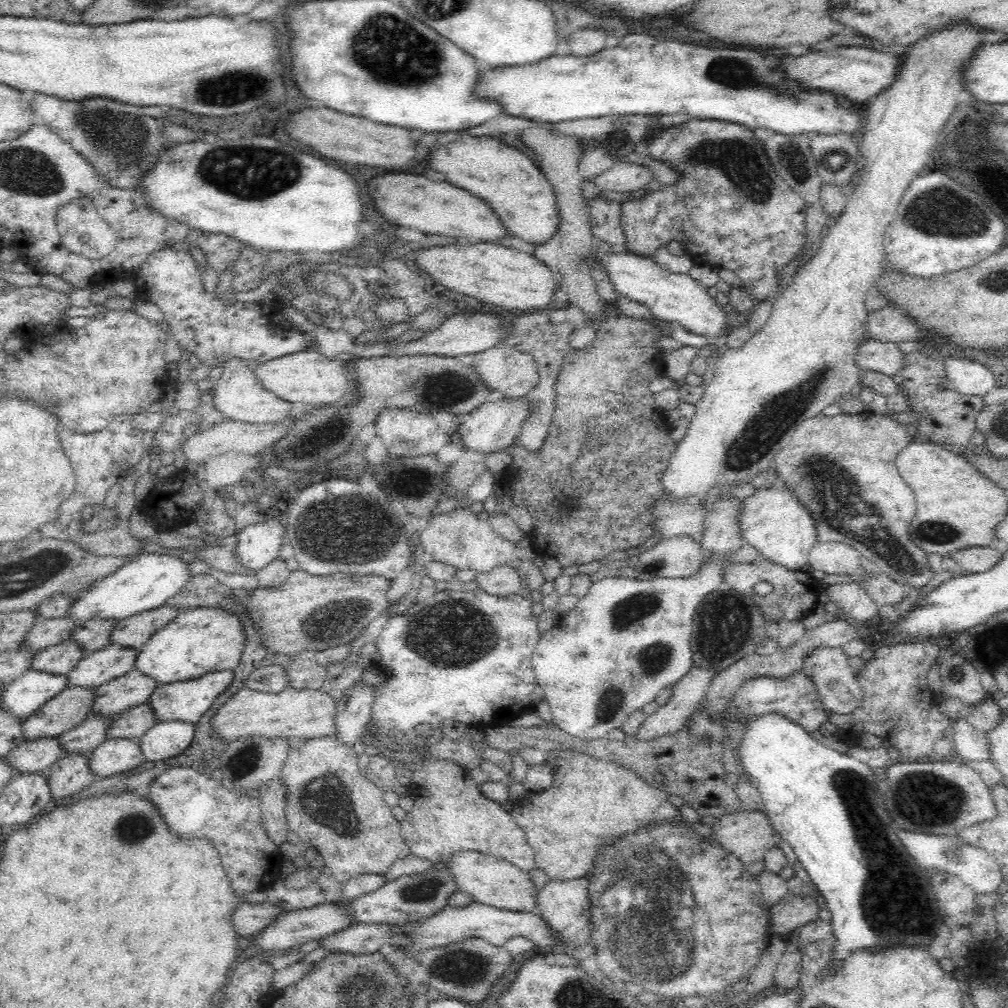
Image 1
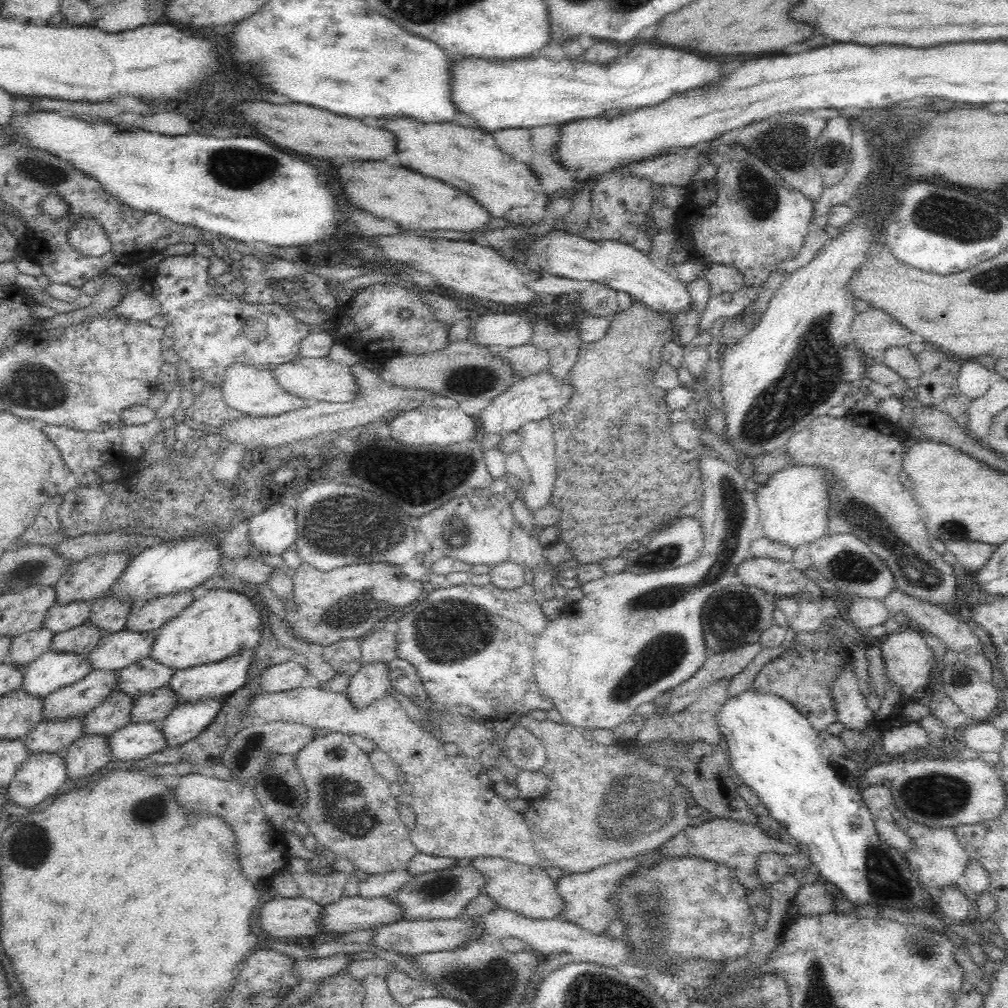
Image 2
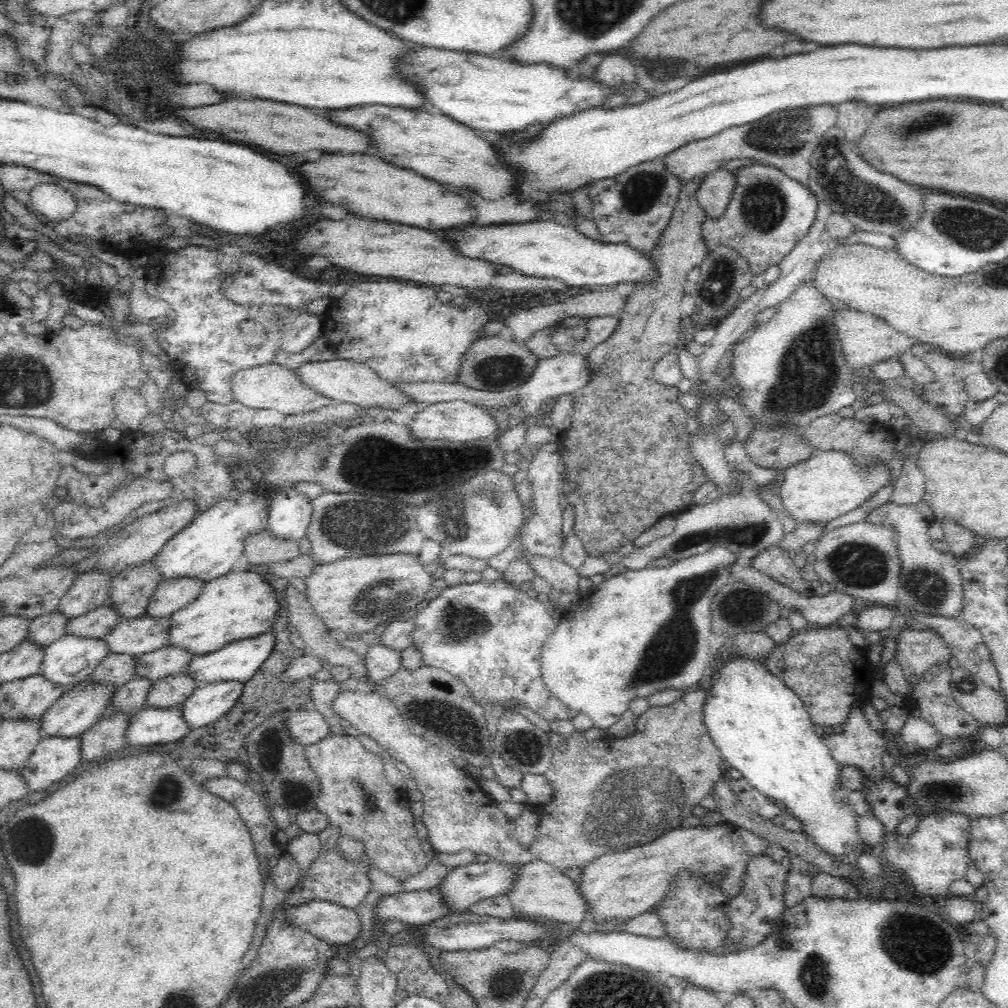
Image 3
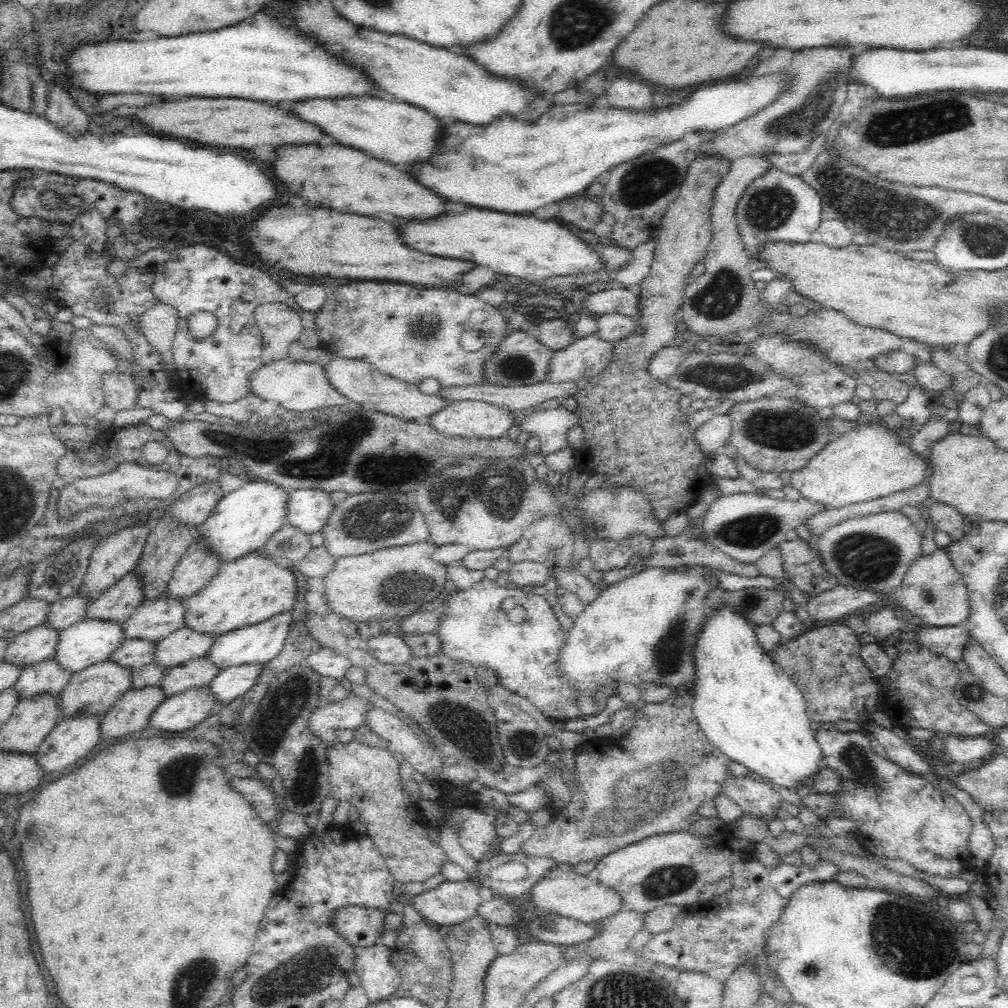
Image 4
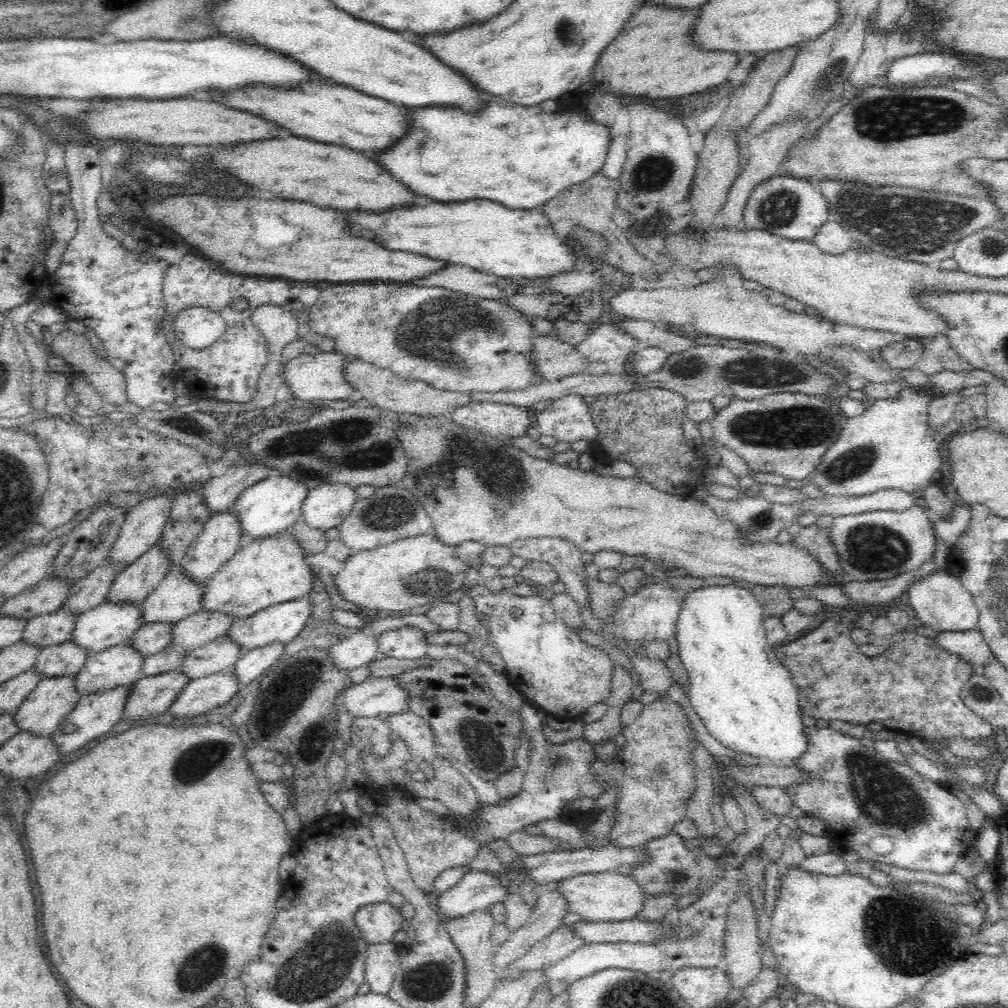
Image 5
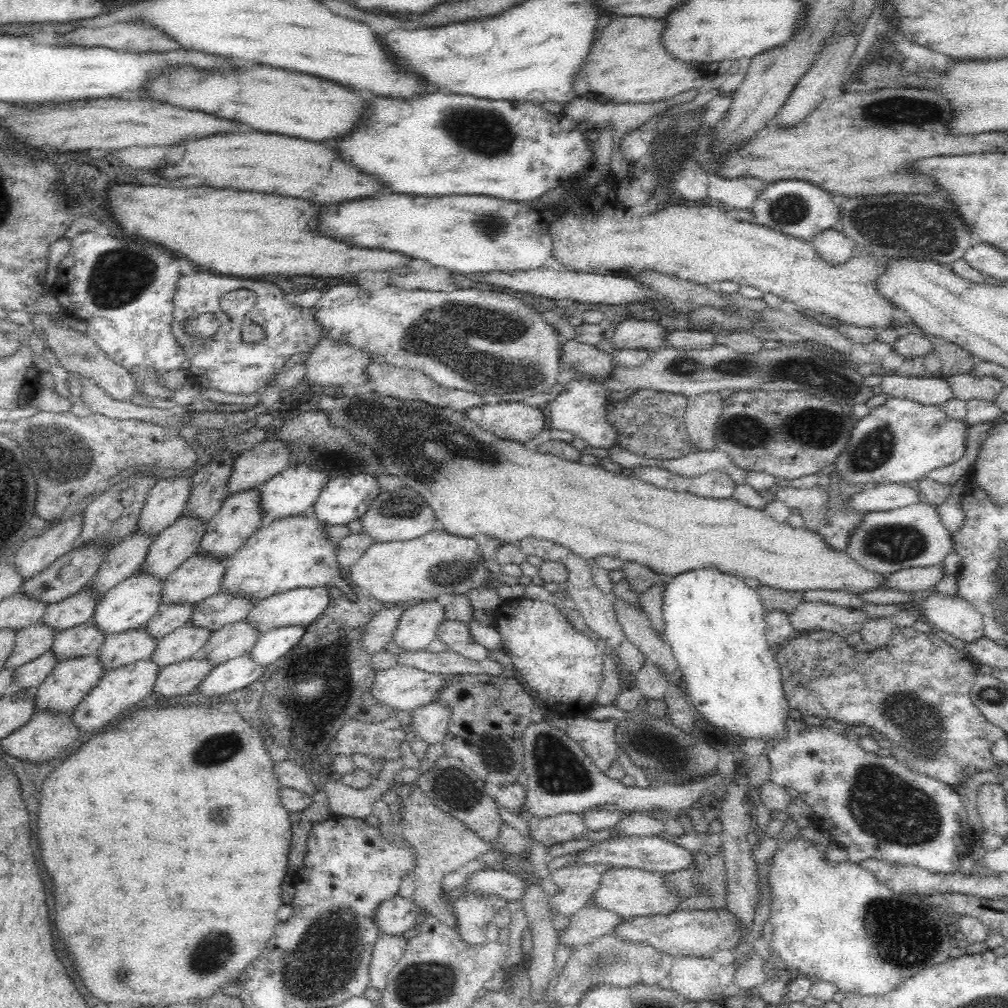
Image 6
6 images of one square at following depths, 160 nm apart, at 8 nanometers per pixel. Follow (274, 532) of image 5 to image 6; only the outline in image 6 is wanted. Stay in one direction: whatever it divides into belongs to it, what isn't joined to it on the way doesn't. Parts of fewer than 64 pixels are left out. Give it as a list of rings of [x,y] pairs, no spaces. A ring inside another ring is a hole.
[[[289,465],[280,474],[276,474],[262,484],[259,490],[259,504],[262,508],[265,523],[284,520],[290,516],[303,515],[322,492],[322,488],[328,484],[328,475],[320,469],[313,469],[308,465]]]

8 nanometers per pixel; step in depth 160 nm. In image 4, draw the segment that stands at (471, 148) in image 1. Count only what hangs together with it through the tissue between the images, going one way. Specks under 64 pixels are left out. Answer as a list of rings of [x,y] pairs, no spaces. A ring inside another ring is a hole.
[[[342,98],[342,100],[306,100],[292,106],[292,112],[306,122],[322,128],[334,140],[360,148],[368,156],[388,160],[394,164],[426,162],[440,144],[440,122],[422,108],[386,102],[380,98]]]

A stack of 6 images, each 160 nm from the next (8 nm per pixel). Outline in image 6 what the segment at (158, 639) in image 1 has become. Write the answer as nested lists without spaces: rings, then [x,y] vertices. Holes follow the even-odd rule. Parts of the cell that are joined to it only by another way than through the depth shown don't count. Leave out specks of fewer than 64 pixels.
[[[290,516],[284,520],[264,523],[228,559],[225,575],[220,580],[220,593],[238,595],[255,604],[266,597],[293,591],[297,588],[336,586],[354,601],[354,587],[339,568],[336,559],[336,545],[325,536],[325,524],[315,516]]]

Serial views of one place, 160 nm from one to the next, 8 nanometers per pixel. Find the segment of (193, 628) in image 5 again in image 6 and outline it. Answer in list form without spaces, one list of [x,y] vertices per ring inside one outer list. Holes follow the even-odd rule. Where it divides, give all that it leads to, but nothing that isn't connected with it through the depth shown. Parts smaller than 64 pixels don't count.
[[[218,592],[195,604],[187,624],[216,632],[222,630],[224,625],[245,620],[253,605],[244,597]]]

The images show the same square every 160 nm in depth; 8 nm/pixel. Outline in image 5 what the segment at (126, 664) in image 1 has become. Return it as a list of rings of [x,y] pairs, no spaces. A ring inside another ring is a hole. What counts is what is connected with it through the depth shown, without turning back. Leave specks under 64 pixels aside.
[[[178,565],[141,602],[142,624],[177,623],[198,612],[202,608],[200,602],[202,585],[192,583]]]

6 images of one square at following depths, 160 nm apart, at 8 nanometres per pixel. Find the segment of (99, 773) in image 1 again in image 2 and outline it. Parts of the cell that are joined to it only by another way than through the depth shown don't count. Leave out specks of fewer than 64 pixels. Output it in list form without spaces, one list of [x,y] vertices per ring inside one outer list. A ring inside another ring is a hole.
[[[128,723],[108,736],[110,760],[132,761],[166,748],[160,724]]]

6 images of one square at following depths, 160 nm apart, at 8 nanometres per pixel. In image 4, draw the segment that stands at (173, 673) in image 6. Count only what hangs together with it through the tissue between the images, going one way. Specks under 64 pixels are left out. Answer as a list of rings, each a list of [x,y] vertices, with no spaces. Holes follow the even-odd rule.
[[[160,685],[129,689],[101,717],[100,740],[117,739],[146,728],[152,712],[164,700]]]

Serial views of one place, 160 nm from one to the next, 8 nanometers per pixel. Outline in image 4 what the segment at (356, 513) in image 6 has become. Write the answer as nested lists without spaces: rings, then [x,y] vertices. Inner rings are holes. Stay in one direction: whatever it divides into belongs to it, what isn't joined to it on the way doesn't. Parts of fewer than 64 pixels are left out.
[[[298,488],[289,493],[286,524],[306,535],[318,533],[326,525],[334,503],[322,490]]]

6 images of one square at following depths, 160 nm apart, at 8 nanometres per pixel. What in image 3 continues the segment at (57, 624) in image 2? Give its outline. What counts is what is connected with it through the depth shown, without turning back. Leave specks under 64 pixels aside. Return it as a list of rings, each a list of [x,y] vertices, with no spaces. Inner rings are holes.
[[[97,572],[80,575],[62,596],[56,611],[62,613],[68,622],[104,605],[112,579],[112,575]]]

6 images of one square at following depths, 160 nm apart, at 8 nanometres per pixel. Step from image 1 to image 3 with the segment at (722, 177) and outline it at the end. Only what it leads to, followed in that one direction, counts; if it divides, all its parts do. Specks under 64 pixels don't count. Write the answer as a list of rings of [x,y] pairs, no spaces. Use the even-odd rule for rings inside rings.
[[[751,163],[736,168],[734,190],[723,214],[707,217],[702,224],[702,241],[706,251],[717,246],[730,247],[746,259],[753,276],[762,274],[769,266],[777,265],[804,236],[816,218],[819,200],[804,185],[770,165]]]

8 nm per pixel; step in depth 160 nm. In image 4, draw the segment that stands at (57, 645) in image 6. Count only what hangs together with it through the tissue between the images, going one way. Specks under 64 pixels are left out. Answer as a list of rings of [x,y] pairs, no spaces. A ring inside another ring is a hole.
[[[52,658],[21,669],[18,680],[11,687],[18,700],[43,694],[58,697],[70,682],[71,675],[58,667],[58,661]]]

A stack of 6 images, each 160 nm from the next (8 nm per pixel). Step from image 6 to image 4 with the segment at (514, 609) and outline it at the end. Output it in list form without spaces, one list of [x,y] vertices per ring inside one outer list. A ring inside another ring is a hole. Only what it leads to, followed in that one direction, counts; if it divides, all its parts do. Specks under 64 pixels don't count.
[[[482,579],[480,582],[472,584],[468,590],[452,590],[445,596],[444,605],[444,610],[440,611],[437,632],[434,633],[441,643],[440,653],[444,653],[456,661],[470,663],[470,665],[474,665],[474,668],[481,666],[485,669],[491,669],[500,686],[508,688],[510,692],[518,696],[528,698],[544,716],[554,720],[556,724],[565,722],[570,718],[590,716],[602,712],[606,708],[606,700],[617,693],[616,683],[606,683],[605,687],[600,687],[597,695],[592,697],[592,695],[570,689],[562,681],[562,677],[558,673],[558,650],[562,646],[562,640],[565,640],[566,633],[554,617],[554,611],[548,605],[545,597],[531,592],[526,594],[522,588],[507,588],[494,580]],[[508,597],[515,598],[517,604],[524,608],[526,622],[514,623],[508,619],[500,607],[500,602]]]

